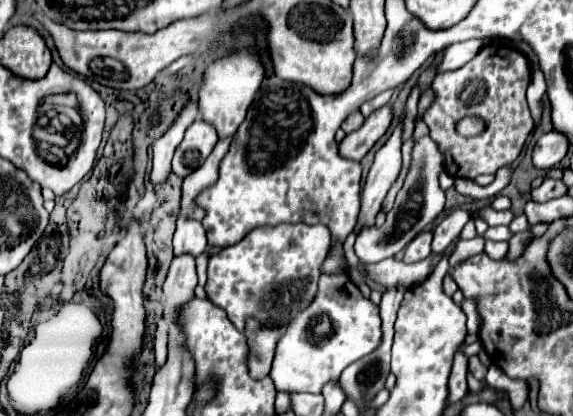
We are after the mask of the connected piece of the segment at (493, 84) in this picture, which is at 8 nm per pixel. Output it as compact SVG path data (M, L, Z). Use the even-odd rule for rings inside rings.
M490 42L458 70L436 74L432 82L436 98L424 112L424 122L430 128L430 138L438 144L438 150L444 156L444 168L452 178L474 180L480 174L496 174L518 158L534 128L526 102L528 84L530 66L526 56L502 42ZM466 116L480 118L484 130L470 138L460 136L456 124Z

